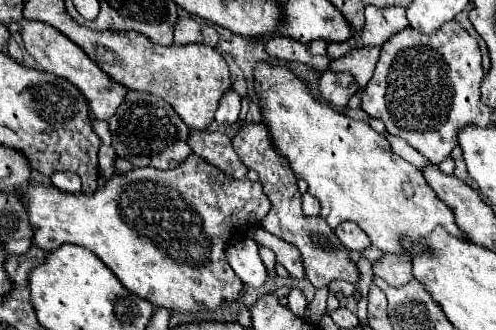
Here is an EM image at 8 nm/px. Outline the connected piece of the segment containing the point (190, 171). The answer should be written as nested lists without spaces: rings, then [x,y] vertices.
[[[190,154],[180,166],[170,170],[136,168],[126,174],[116,174],[94,194],[66,194],[46,184],[26,184],[18,196],[34,228],[34,246],[44,252],[52,252],[62,244],[84,246],[92,250],[130,292],[154,306],[180,312],[216,310],[222,300],[236,300],[240,296],[242,282],[226,264],[226,242],[232,234],[244,230],[248,222],[260,224],[270,210],[260,182],[234,180],[196,154]]]

